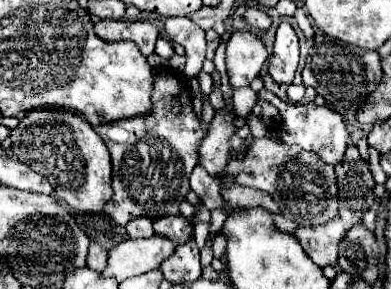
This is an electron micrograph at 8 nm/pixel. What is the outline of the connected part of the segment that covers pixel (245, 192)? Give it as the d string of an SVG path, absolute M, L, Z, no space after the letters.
M237 184L229 192L223 192L223 196L227 198L227 202L231 206L235 206L235 204L239 204L239 206L255 206L255 204L259 204L259 206L267 208L273 214L281 214L281 210L279 210L277 202L273 200L273 196L263 192L263 190L255 190L255 188L247 188L247 186Z

